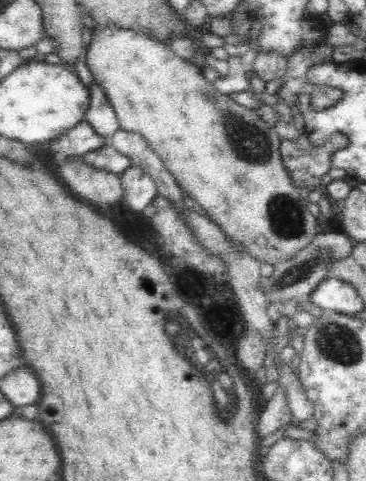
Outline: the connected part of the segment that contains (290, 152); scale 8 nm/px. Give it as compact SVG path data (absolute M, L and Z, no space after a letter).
M342 133L333 134L324 146L313 146L305 136L296 142L280 137L280 157L282 165L290 175L290 181L296 188L306 187L308 190L324 188L320 184L321 176L330 170L330 156L337 149L348 144L347 136Z

